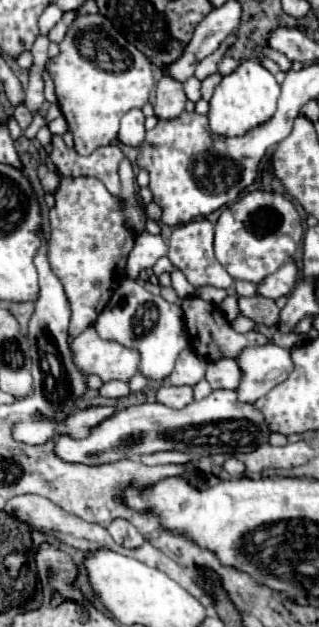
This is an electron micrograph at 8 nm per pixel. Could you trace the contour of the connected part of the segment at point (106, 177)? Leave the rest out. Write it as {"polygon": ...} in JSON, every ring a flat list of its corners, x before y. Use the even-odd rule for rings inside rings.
{"polygon":[[56,135,52,137,50,159,62,177,96,177,106,185,106,189,114,197,120,195,118,165,124,159,124,155,118,145,98,147,92,155,84,157,84,155,78,155,74,149,68,149,62,137]]}

